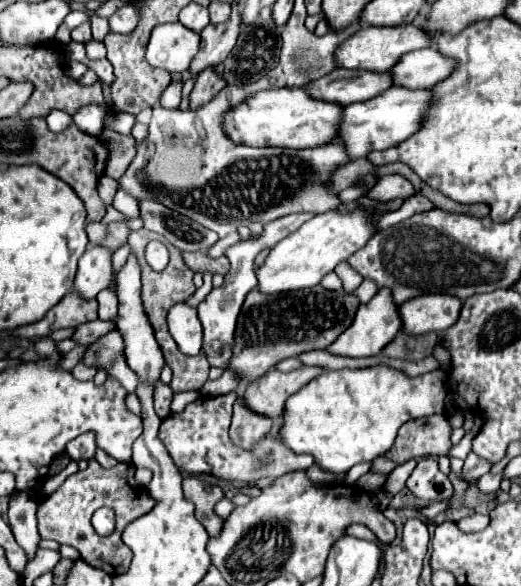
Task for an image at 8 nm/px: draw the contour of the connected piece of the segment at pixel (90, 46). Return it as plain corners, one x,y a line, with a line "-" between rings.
91,40
91,42
85,44
85,48
87,48
87,58
89,60
101,60
101,58
105,58
105,46
103,46
103,42

